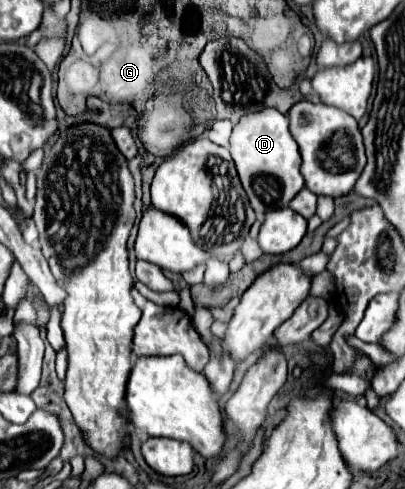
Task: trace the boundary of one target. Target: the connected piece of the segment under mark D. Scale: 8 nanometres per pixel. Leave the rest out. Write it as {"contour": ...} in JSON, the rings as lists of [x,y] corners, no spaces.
{"contour":[[[273,108],[241,116],[241,120],[233,126],[229,152],[239,172],[241,184],[249,196],[249,202],[257,214],[285,208],[303,188],[303,176],[299,172],[299,146],[289,132],[287,116]]]}

